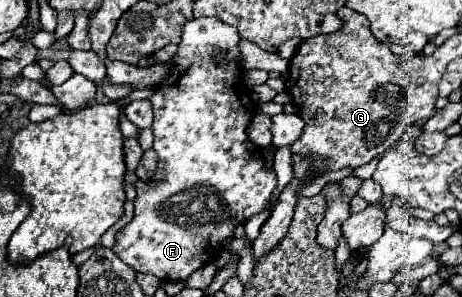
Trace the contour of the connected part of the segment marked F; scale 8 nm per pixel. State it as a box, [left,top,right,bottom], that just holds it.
[113,18,277,280]

